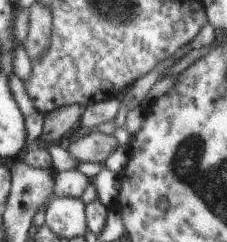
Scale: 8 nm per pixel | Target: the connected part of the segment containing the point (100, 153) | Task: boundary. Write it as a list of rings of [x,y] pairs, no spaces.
[[[91,130],[76,142],[64,143],[64,146],[81,165],[87,165],[89,163],[103,164],[118,145],[113,135]]]

